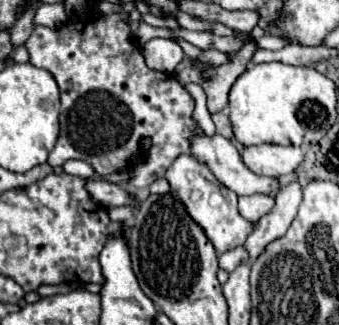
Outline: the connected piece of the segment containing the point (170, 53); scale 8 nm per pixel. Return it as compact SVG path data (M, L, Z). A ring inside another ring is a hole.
M153 38L147 44L141 46L141 52L145 56L145 62L151 70L161 70L171 74L175 66L183 60L183 50L177 42L173 40L163 40L163 38Z

